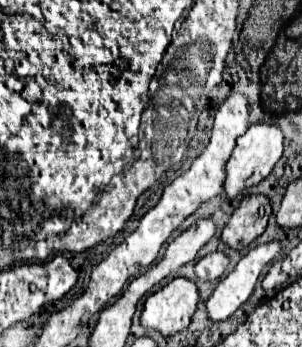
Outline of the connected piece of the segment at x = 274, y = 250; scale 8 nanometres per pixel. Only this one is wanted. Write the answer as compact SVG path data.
M274 240L270 244L260 244L248 250L236 268L218 282L216 290L206 302L208 316L212 320L226 320L234 314L252 294L256 280L266 264L270 264L282 252L282 242Z

